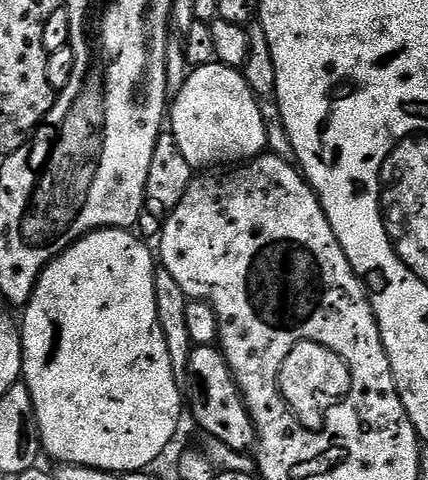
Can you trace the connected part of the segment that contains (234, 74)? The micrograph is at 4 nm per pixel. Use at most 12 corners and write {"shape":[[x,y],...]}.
{"shape":[[239,68],[191,70],[168,127],[190,166],[267,150],[259,96]]}

